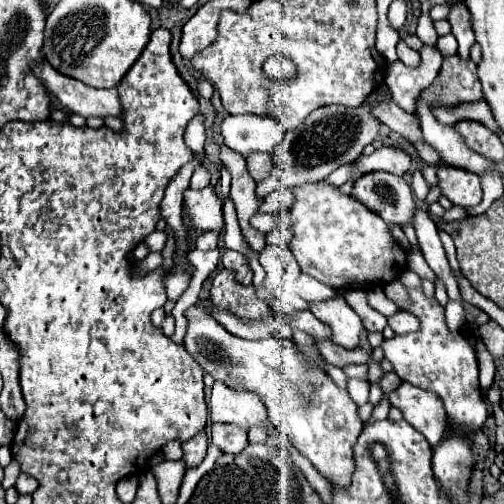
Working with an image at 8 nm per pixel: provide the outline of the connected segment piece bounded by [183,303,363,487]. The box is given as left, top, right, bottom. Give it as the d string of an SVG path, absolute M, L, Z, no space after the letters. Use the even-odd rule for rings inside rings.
M199 303L189 307L185 311L185 317L187 317L189 325L187 325L187 335L185 335L183 345L189 351L189 355L203 367L203 371L209 373L215 381L227 383L227 387L257 393L261 397L261 401L265 403L265 407L269 409L271 421L275 423L275 427L279 427L289 437L293 447L303 457L307 457L323 477L333 479L341 487L349 487L353 467L355 467L355 463L353 463L353 443L363 429L363 421L357 415L357 405L349 397L349 393L339 389L323 369L319 369L313 361L309 361L295 347L293 341L275 339L275 337L267 337L267 339L261 339L261 341L239 339L239 337L231 335L229 331L225 331L219 323L215 323L215 319Z

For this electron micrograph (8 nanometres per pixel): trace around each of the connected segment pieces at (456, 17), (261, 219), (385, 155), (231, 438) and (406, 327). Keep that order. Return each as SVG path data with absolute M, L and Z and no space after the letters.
M457 3L457 5L451 5L451 13L449 13L447 21L451 23L451 33L459 41L457 55L461 59L469 59L469 49L475 43L475 35L473 35L473 27L471 27L471 13L467 11L467 7L463 3Z
M257 213L250 219L250 224L261 233L269 233L279 223L279 217L273 213Z
M379 147L375 153L361 155L353 163L353 171L351 171L349 179L357 181L359 177L373 173L373 171L387 171L393 175L403 175L405 171L409 171L409 167L411 167L411 159L403 149Z
M215 423L211 427L211 441L223 453L239 453L247 445L247 431L231 423Z
M397 311L395 315L389 317L389 327L395 333L411 333L411 331L419 329L419 321L417 321L417 317L413 317L407 311Z

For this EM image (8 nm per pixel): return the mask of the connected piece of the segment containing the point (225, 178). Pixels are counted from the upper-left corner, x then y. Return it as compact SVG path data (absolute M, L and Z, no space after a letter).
M223 167L219 169L219 175L221 175L221 179L219 179L219 195L221 195L223 201L227 201L227 199L231 199L231 193L229 193L229 181L231 181L231 177L229 177L229 173Z

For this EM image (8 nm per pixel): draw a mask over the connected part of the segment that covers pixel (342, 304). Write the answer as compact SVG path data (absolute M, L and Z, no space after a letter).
M343 295L325 303L313 303L311 313L331 327L331 341L345 349L357 349L365 325L361 317L349 307Z

